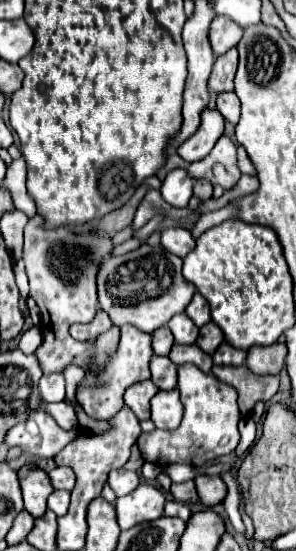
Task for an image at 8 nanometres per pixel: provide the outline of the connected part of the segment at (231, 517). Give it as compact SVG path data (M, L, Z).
M224 472L224 474L222 474L222 480L226 482L228 488L226 498L222 502L227 513L228 520L238 533L244 535L245 525L239 511L241 494L238 492L238 484L236 484L236 478L232 476L232 472Z

